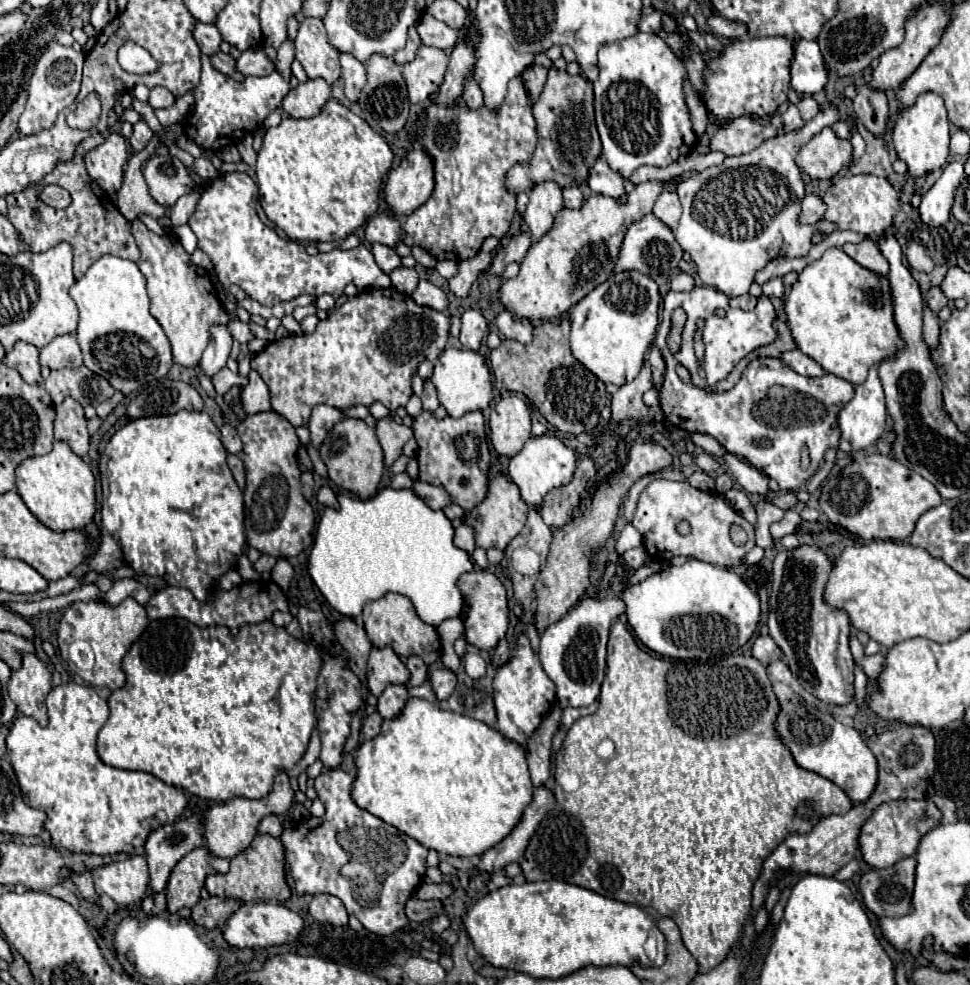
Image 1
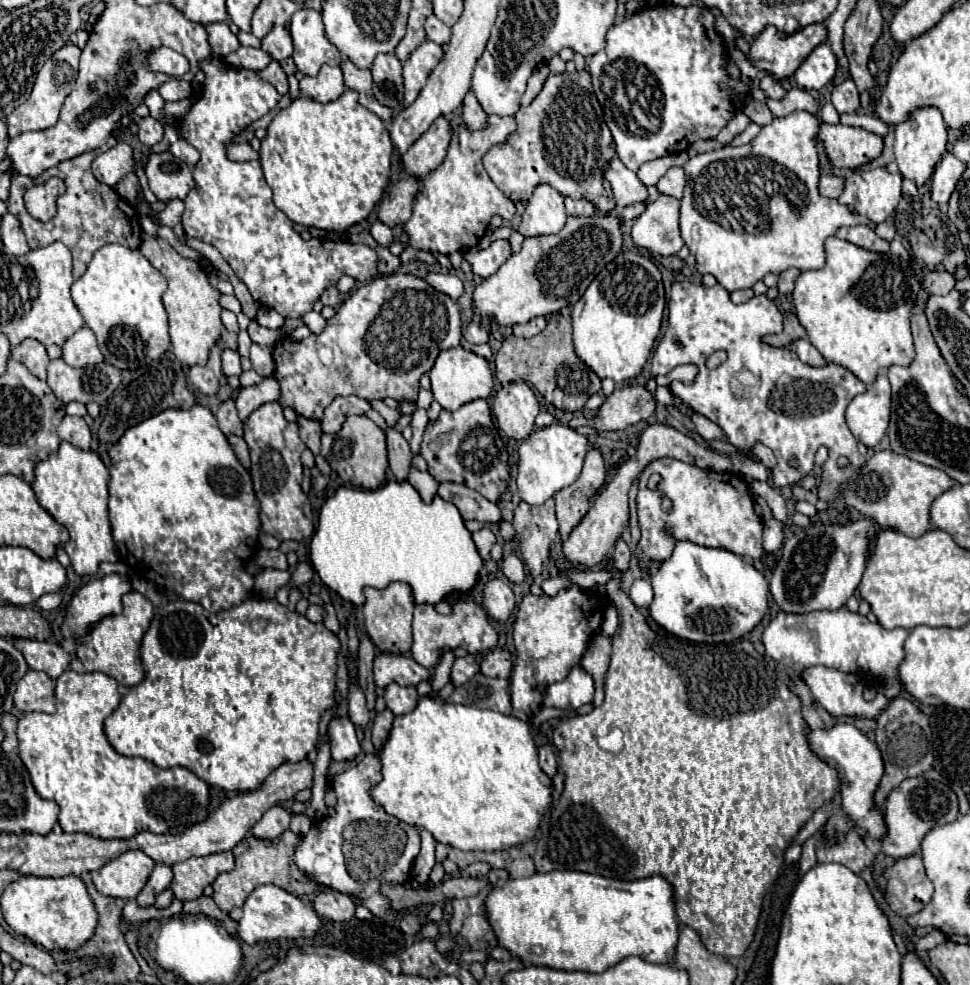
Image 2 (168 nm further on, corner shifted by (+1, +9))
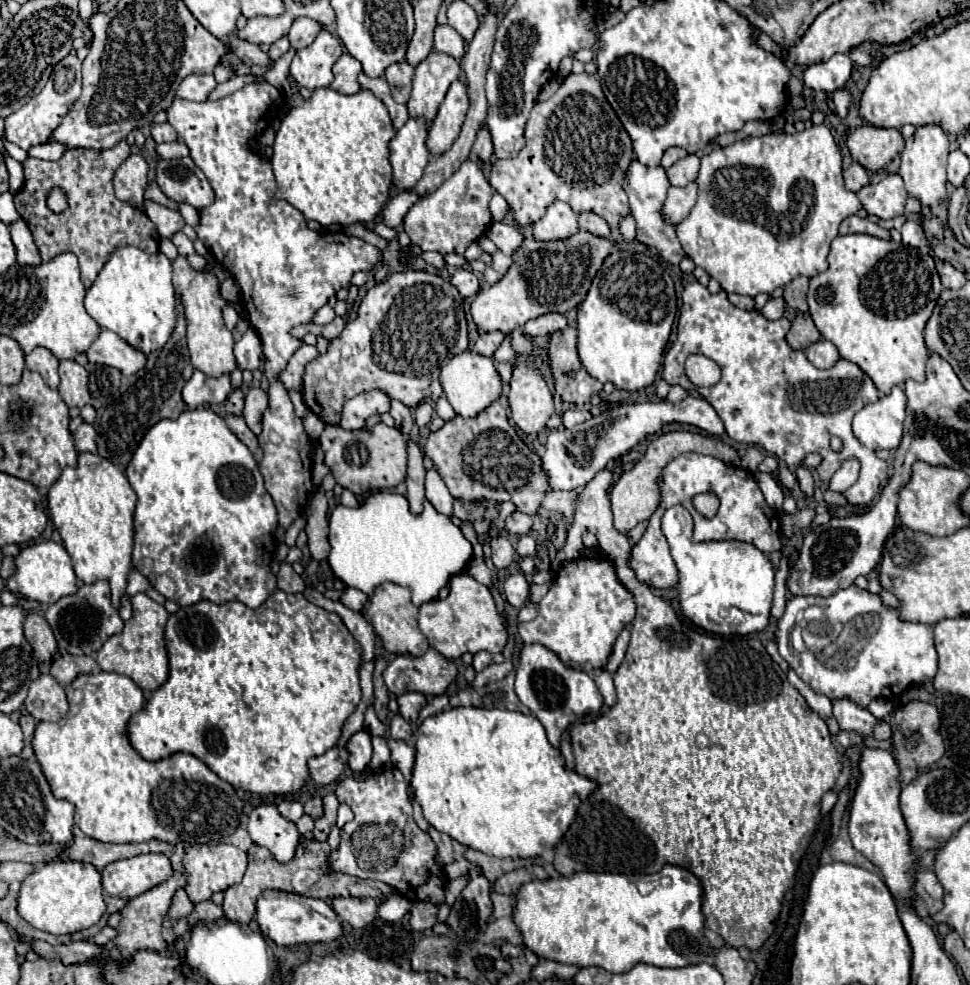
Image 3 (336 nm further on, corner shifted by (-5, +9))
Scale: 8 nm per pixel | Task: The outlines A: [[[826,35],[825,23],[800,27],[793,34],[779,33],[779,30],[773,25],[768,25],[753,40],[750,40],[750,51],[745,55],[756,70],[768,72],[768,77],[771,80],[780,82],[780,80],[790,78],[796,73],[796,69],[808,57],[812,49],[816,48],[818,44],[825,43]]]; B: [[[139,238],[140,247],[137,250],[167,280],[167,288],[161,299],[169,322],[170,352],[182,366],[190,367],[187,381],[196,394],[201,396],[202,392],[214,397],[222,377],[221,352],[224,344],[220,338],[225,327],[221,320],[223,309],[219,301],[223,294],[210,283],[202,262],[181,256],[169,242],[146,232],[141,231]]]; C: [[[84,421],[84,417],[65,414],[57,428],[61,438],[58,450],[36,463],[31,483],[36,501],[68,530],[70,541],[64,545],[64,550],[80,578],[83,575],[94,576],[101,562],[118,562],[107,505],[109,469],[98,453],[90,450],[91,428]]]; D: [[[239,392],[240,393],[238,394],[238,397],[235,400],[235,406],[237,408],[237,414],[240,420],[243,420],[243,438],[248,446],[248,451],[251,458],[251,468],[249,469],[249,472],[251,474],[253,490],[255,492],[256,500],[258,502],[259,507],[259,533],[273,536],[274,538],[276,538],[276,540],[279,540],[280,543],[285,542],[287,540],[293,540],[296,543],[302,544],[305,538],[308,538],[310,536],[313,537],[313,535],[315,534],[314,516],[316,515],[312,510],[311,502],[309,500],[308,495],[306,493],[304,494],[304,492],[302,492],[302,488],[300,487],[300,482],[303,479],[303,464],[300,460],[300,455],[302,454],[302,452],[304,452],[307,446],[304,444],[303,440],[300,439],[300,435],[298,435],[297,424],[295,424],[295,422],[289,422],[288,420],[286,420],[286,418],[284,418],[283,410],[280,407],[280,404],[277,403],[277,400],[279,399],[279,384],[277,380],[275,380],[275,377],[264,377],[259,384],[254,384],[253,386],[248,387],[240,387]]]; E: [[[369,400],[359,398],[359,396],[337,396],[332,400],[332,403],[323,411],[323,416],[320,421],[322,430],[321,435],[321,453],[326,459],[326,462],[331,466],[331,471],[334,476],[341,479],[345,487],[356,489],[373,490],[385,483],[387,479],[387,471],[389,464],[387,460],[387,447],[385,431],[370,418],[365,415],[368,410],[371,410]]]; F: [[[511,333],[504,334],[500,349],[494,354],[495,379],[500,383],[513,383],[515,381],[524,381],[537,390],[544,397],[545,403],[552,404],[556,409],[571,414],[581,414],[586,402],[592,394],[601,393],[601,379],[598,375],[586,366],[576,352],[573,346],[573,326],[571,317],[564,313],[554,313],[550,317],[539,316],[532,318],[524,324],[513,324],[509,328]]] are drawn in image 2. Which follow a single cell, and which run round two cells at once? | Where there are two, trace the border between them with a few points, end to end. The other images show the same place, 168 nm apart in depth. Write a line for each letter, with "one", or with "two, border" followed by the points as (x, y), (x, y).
A: one
B: two, border (219, 338), (209, 349), (206, 361), (190, 367)
C: two, border (61, 440), (64, 439), (82, 449), (89, 450)
D: two, border (276, 403), (262, 403), (244, 421)
E: two, border (364, 415), (350, 414), (341, 423), (338, 431), (323, 433)
F: two, border (546, 318), (545, 326), (536, 335), (520, 337), (510, 333)

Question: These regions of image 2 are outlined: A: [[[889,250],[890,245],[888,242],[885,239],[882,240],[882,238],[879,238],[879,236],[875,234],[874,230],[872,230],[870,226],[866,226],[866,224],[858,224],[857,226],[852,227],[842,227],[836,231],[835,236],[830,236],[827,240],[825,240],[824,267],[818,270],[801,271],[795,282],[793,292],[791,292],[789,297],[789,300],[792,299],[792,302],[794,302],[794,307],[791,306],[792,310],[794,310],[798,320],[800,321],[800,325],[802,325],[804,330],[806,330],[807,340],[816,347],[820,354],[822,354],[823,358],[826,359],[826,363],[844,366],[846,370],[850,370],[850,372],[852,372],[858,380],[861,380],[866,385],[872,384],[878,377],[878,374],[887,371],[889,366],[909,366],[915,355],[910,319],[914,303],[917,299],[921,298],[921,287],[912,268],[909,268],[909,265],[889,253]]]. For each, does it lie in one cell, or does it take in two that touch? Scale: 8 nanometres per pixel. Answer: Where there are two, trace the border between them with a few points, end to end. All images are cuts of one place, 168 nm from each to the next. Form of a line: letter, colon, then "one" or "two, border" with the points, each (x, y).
A: two, border (835, 236), (850, 241), (859, 247), (867, 248), (870, 251), (888, 253)

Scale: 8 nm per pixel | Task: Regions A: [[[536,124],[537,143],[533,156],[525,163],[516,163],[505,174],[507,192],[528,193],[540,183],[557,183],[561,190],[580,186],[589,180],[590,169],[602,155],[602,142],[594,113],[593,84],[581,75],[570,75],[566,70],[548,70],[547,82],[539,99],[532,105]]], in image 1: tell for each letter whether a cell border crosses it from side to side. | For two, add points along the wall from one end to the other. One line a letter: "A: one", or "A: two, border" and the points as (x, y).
A: one

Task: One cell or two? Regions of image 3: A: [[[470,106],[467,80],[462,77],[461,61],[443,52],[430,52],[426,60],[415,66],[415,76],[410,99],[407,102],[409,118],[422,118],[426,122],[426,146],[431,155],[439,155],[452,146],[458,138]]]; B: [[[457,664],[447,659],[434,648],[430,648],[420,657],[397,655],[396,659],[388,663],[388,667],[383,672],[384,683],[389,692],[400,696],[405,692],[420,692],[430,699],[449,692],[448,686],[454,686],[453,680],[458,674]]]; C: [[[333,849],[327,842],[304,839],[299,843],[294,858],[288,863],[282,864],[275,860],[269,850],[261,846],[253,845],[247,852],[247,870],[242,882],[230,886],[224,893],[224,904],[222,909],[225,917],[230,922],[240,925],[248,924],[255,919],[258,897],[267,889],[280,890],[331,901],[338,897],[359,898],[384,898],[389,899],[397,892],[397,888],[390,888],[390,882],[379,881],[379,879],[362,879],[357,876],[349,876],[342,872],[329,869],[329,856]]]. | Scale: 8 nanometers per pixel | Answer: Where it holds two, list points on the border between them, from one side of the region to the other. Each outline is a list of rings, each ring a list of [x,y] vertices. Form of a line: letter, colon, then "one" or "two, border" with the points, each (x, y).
A: two, border (461, 76), (447, 88), (429, 129)
B: one
C: one

